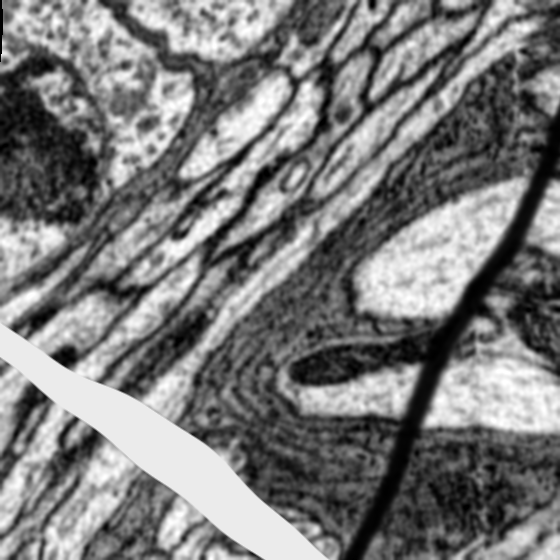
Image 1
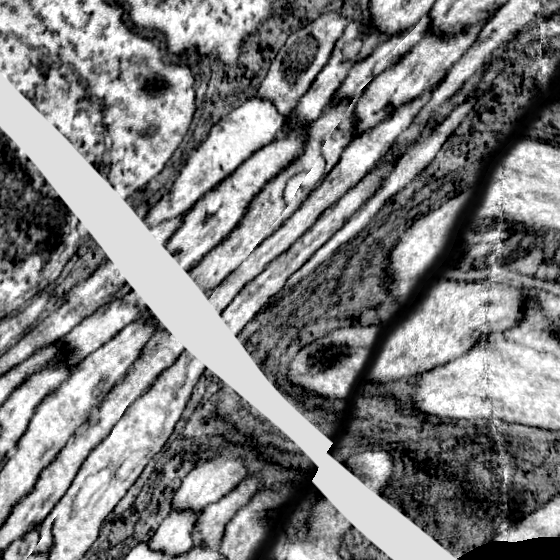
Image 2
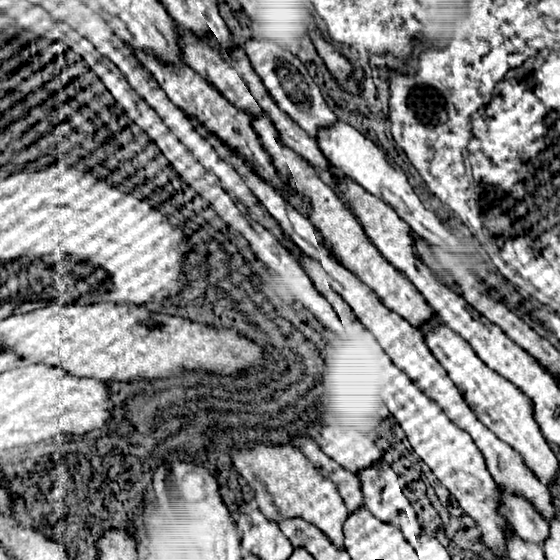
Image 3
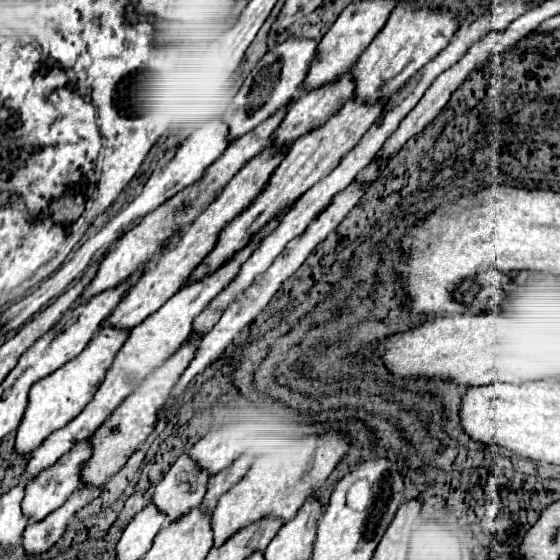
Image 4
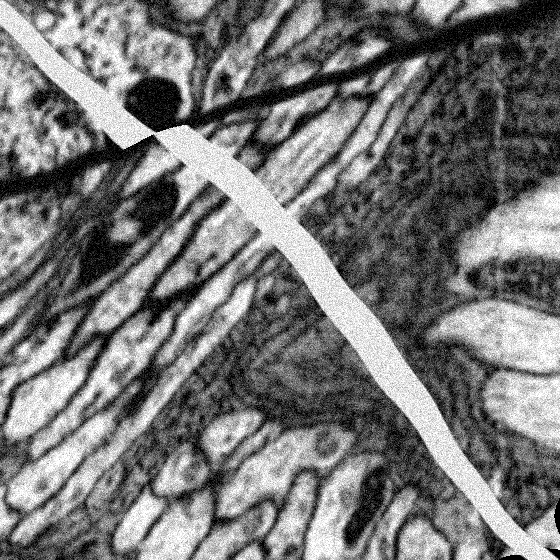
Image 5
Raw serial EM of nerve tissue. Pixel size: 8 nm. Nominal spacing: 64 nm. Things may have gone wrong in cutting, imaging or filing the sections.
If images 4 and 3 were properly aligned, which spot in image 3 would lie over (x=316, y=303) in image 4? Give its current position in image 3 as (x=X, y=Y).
(x=237, y=291)

